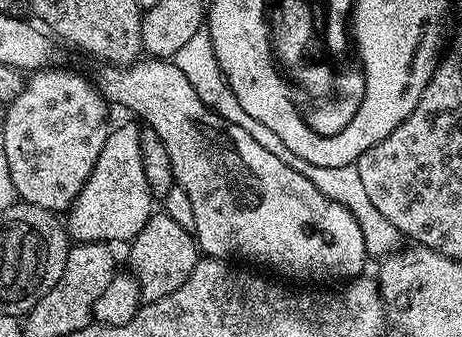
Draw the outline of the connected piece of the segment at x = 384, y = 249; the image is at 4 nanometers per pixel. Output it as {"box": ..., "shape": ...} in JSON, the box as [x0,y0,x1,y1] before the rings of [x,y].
{"box":[180,63,402,259],"shape":[[[184,63],[180,65],[180,70],[193,84],[194,91],[198,92],[198,97],[211,110],[228,122],[237,123],[244,131],[249,131],[256,142],[262,143],[262,147],[266,147],[266,151],[278,155],[278,159],[282,159],[282,163],[286,163],[286,167],[294,167],[294,171],[298,171],[298,175],[306,175],[306,179],[310,179],[310,183],[314,183],[314,187],[318,187],[318,191],[322,191],[322,195],[326,195],[334,203],[340,203],[358,221],[369,258],[383,259],[389,253],[395,253],[401,248],[402,238],[398,227],[394,227],[394,223],[390,223],[390,219],[386,219],[386,215],[382,215],[382,211],[378,211],[378,207],[374,207],[374,202],[368,198],[367,192],[364,190],[362,178],[358,176],[356,164],[346,167],[317,167],[314,163],[306,163],[306,159],[294,155],[294,151],[290,151],[290,147],[286,147],[286,143],[282,143],[282,139],[278,139],[278,135],[274,135],[274,131],[263,126],[258,119],[251,118],[243,110],[230,89],[228,81],[225,80],[224,73],[215,63],[208,63],[208,65],[187,65]]]}

